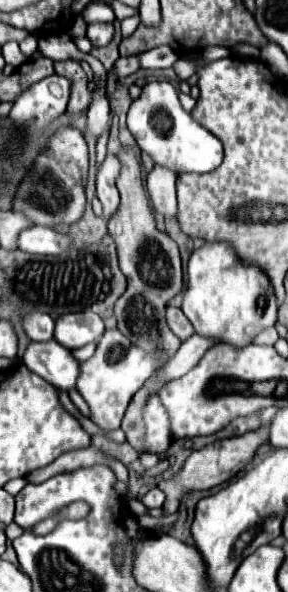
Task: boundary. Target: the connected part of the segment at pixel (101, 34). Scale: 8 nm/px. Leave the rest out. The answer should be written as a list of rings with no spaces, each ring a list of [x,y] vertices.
[[[101,22],[101,24],[89,24],[87,26],[87,38],[93,42],[93,46],[107,46],[113,38],[113,24]]]

